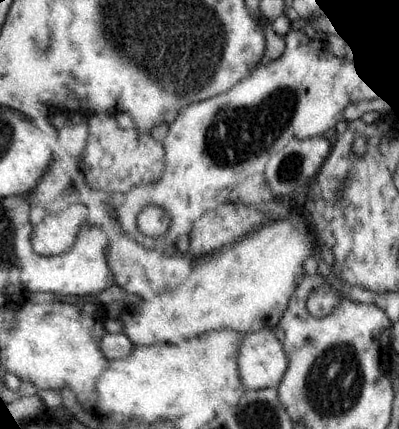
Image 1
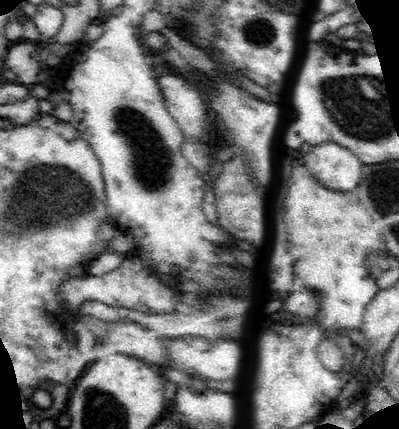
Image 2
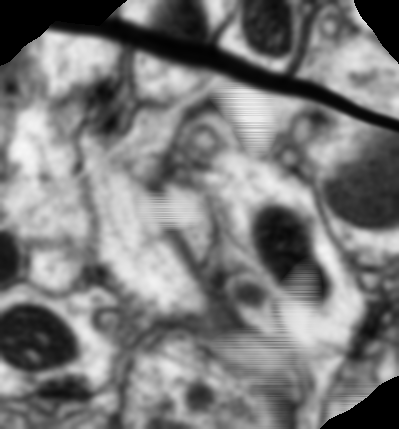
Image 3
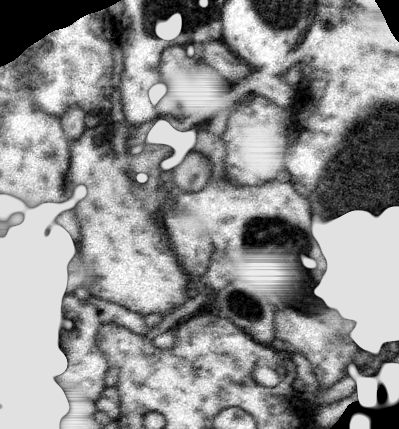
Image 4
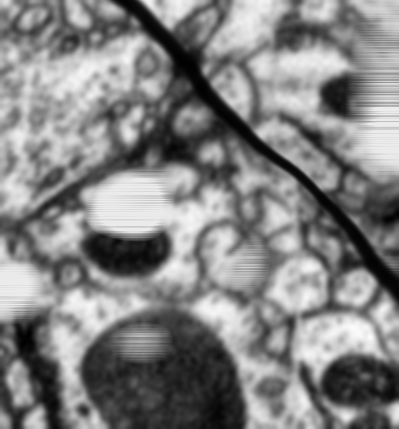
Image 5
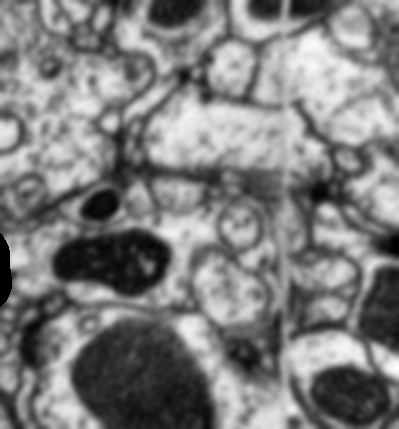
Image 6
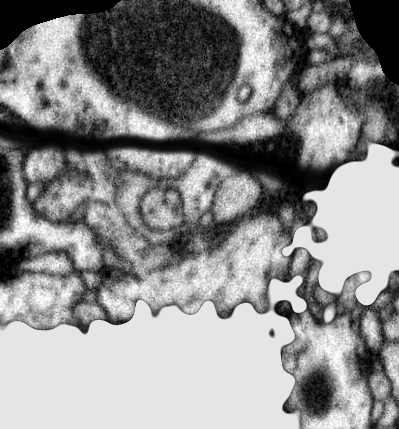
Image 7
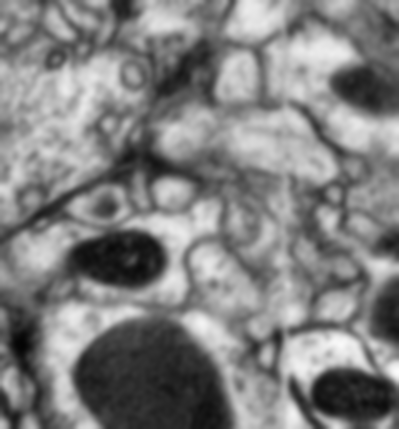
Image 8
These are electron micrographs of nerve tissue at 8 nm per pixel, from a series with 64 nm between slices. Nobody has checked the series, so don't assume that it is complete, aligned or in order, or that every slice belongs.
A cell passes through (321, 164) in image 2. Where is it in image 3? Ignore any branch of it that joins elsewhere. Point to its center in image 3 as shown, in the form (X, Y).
(52, 268)

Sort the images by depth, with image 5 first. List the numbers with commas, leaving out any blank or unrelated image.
5, 8, 7, 6, 4, 1, 3, 2

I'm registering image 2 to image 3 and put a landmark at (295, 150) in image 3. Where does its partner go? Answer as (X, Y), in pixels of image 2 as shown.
(116, 249)

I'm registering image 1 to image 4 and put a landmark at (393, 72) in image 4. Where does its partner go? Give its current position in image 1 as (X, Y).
(56, 22)

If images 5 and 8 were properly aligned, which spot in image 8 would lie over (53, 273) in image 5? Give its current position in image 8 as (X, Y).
(46, 281)

